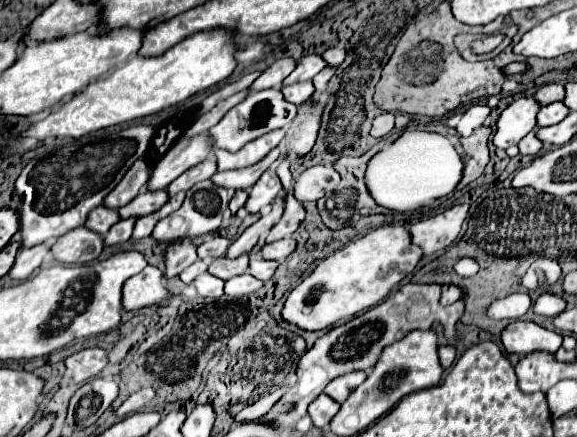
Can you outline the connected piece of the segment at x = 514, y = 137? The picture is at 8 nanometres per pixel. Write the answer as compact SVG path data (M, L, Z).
M518 98L504 108L496 122L492 144L496 148L508 148L518 144L528 132L536 128L536 114L540 104L534 98Z

